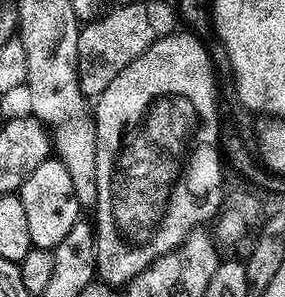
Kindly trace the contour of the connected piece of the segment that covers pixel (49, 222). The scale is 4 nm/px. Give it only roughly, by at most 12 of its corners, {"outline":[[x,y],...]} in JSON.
{"outline":[[55,156],[18,193],[37,250],[55,250],[81,221],[66,164]]}

